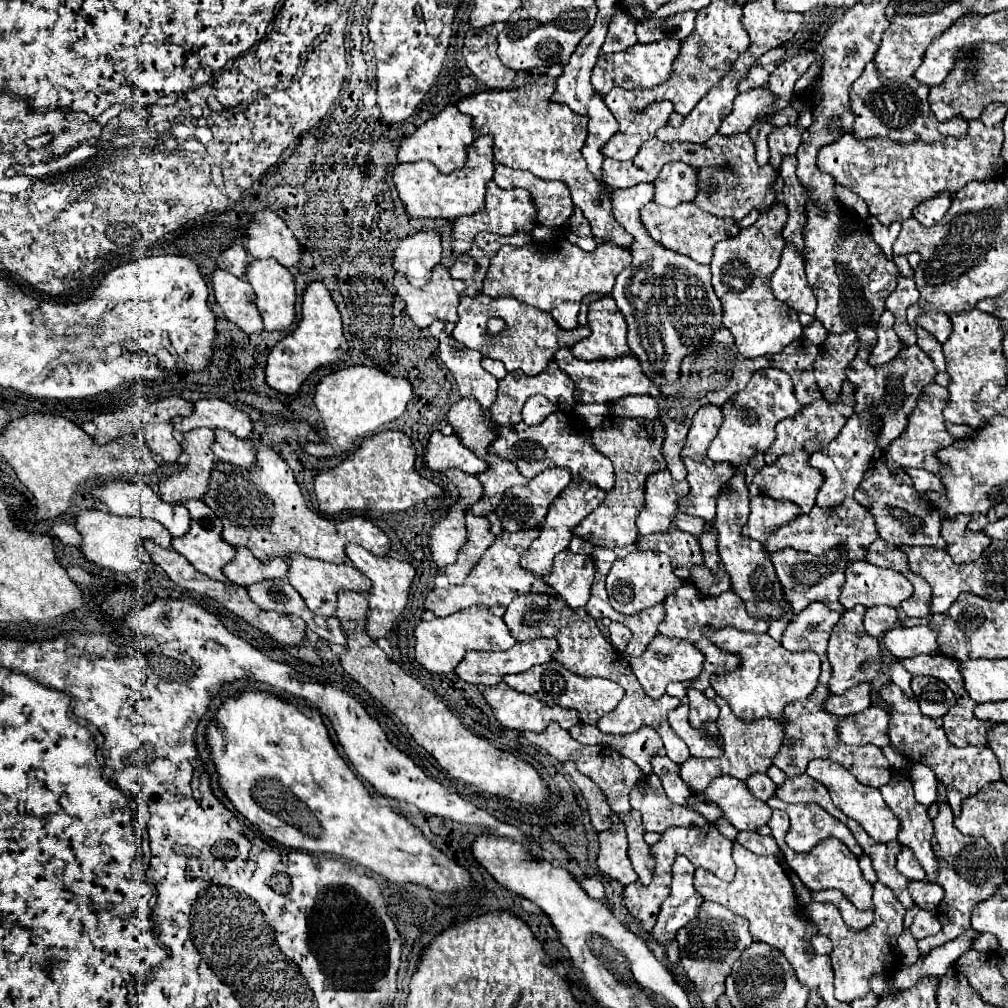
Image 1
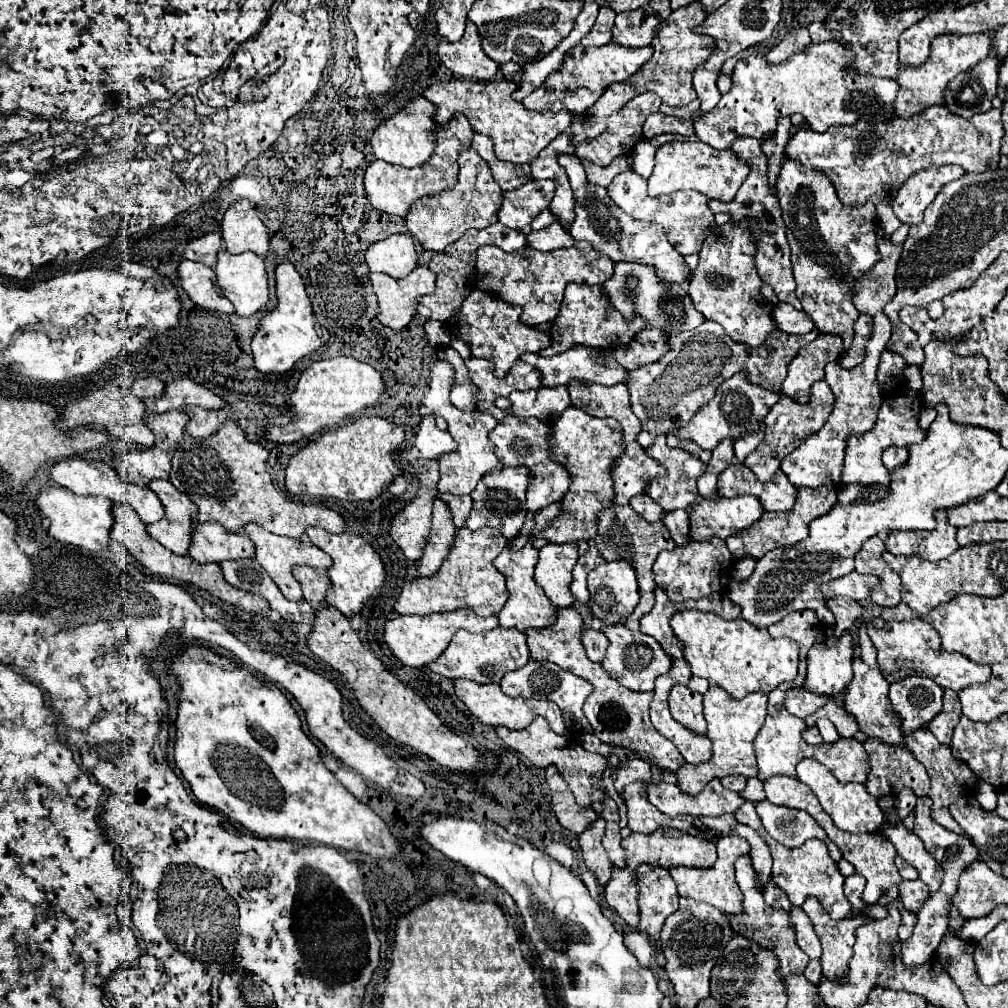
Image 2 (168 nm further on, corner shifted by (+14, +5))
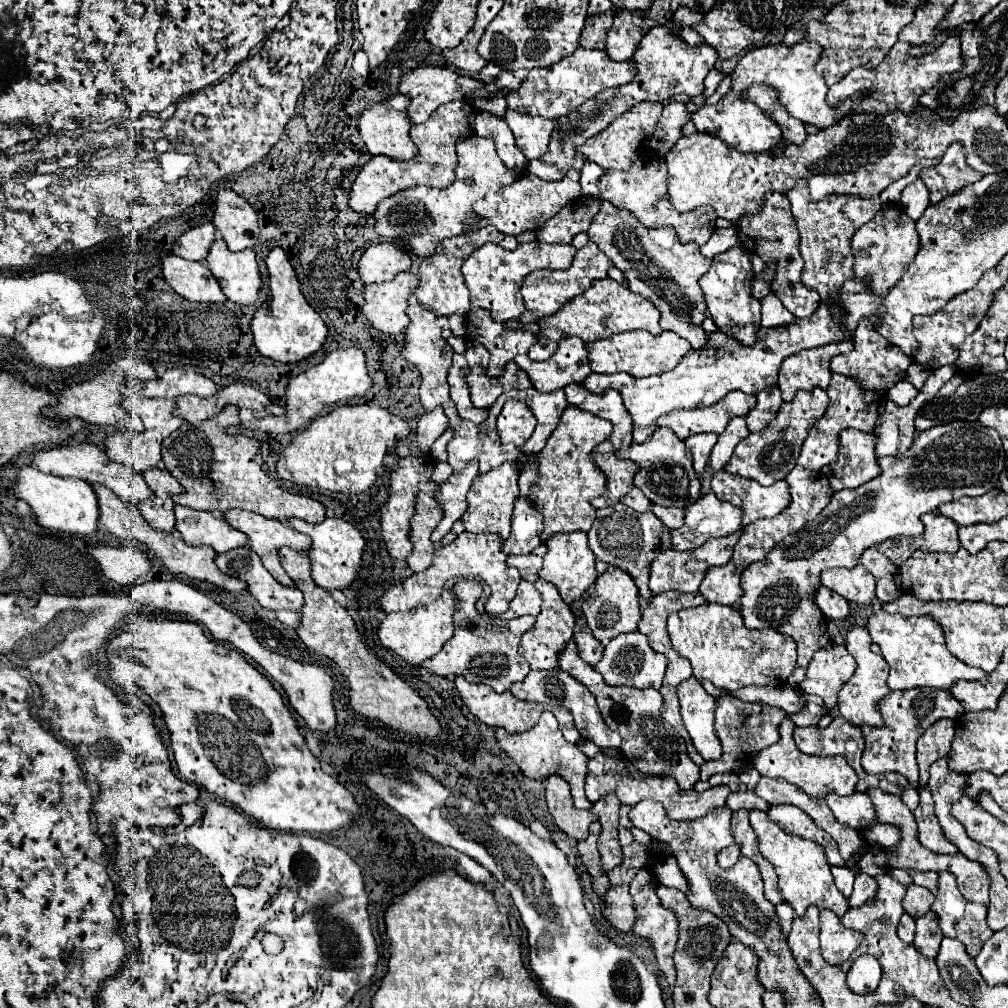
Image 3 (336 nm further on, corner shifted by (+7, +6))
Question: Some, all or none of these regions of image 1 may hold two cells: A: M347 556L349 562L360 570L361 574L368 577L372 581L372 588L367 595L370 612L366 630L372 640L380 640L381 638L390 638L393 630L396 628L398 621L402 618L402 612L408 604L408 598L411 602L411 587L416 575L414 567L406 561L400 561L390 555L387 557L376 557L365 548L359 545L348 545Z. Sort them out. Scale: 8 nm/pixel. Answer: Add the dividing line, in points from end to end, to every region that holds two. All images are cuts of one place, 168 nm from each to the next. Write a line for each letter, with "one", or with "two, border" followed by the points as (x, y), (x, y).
A: one

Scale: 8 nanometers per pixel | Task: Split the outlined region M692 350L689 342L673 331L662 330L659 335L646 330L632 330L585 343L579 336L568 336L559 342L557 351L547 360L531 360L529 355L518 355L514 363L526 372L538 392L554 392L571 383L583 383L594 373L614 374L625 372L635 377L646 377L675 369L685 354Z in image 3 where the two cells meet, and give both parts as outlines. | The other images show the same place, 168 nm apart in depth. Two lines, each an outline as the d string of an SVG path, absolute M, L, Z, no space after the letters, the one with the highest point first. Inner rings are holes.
M632 330L586 343L589 363L594 373L614 374L625 372L635 377L646 377L675 369L685 354L692 350L689 342L673 331L662 330L659 335L646 330Z
M568 336L559 342L557 351L547 360L531 360L518 355L514 363L526 372L538 392L554 392L571 383L583 383L594 372L589 363L586 343L579 336Z

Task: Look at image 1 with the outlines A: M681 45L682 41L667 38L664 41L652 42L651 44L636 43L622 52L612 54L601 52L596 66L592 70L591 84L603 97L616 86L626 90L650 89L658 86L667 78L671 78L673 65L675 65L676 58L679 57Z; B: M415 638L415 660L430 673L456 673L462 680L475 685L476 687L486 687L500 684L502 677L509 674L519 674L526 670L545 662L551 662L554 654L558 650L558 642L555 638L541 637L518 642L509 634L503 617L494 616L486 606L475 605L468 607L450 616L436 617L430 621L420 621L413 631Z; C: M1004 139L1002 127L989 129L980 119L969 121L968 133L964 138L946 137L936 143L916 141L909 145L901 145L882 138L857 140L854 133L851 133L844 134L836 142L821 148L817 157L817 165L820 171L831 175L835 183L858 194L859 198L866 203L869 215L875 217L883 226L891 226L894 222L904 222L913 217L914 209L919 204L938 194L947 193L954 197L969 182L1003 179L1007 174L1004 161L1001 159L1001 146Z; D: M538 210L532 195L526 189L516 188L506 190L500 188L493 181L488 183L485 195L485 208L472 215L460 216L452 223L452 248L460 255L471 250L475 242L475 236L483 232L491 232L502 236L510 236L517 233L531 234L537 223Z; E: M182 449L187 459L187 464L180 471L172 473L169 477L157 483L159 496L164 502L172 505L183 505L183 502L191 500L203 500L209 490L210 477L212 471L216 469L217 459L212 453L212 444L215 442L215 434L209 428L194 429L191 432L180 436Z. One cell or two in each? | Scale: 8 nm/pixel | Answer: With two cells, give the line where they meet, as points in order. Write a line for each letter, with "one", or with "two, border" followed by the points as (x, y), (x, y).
A: one
B: two, border (517, 641), (508, 649), (469, 651), (455, 666), (454, 672)
C: one
D: one
E: one

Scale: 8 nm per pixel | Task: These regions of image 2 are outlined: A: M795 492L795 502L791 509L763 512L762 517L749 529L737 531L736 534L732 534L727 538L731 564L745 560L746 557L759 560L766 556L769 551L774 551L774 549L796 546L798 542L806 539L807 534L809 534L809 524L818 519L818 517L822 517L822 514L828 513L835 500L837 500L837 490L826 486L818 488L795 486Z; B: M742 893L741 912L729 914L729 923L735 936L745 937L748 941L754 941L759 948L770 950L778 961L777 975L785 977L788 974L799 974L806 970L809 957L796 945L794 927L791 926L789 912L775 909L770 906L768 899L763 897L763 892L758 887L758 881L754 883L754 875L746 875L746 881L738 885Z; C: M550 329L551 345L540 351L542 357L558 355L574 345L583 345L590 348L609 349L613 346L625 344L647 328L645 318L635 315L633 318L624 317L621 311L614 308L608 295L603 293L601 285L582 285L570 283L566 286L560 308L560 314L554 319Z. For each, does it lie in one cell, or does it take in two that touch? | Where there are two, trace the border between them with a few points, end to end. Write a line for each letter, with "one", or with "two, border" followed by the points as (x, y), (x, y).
A: one
B: one
C: one

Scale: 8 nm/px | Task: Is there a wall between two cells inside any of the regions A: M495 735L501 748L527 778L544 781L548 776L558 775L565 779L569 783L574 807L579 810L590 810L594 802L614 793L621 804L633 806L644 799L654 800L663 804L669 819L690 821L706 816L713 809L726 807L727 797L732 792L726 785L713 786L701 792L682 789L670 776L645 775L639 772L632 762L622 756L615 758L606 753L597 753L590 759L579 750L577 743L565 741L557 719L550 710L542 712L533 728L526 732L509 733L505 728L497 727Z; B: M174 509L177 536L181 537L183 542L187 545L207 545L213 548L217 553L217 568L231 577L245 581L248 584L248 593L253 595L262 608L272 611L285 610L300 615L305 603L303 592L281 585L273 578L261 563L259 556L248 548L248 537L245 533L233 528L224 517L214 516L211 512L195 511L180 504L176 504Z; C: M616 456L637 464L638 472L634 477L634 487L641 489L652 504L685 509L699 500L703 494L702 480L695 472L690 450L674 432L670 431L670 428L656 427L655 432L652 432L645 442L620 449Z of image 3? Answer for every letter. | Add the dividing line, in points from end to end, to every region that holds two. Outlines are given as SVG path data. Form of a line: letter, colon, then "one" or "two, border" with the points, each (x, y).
A: two, border (589, 758), (583, 789), (584, 793), (593, 802)
B: two, border (247, 545), (245, 544), (217, 554)
C: one

